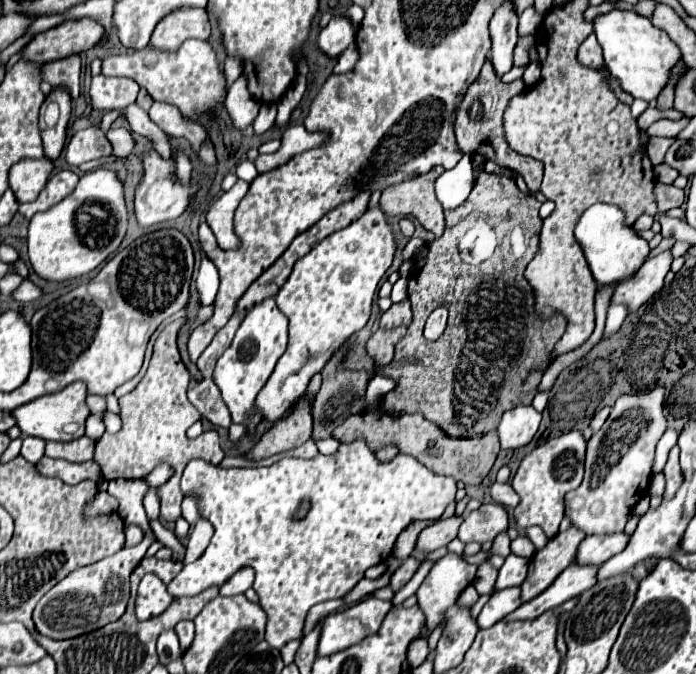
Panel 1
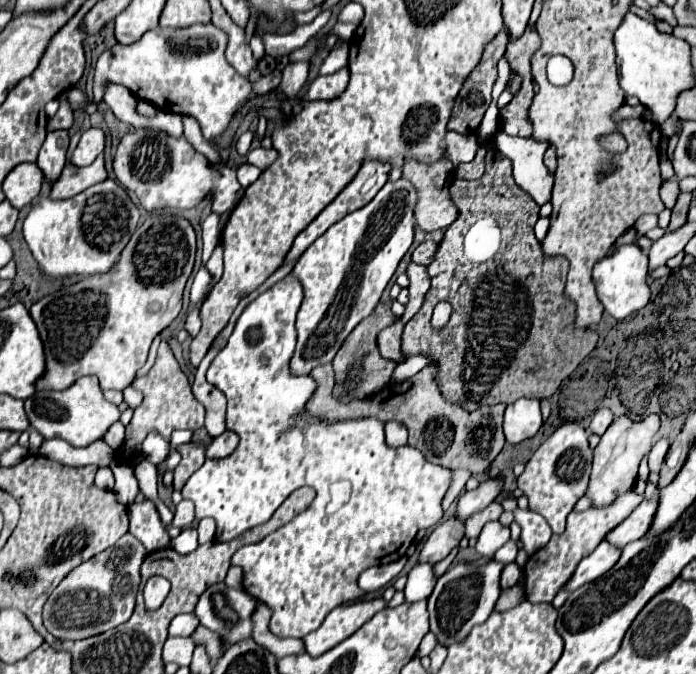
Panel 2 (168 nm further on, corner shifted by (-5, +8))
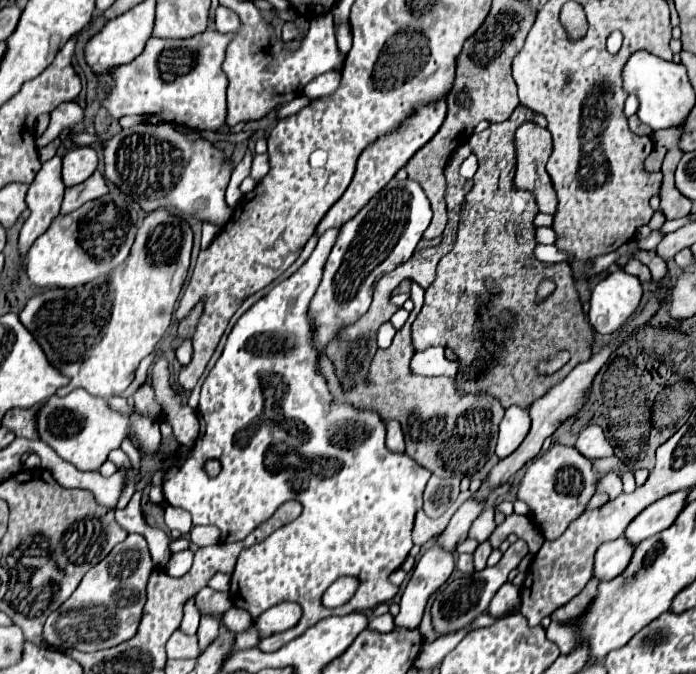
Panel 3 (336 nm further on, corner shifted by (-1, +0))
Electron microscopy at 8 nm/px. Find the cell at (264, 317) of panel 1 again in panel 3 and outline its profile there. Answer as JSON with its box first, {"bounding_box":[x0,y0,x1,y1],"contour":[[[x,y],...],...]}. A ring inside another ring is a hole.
{"bounding_box":[163,229,431,651],"contour":[[[329,229],[325,231],[321,237],[319,237],[319,243],[315,247],[315,251],[311,253],[311,257],[303,263],[303,267],[293,273],[289,279],[281,281],[279,285],[275,285],[265,297],[261,297],[249,311],[245,311],[235,327],[231,329],[231,333],[227,335],[227,343],[225,343],[225,349],[221,353],[221,357],[217,359],[215,367],[209,371],[203,387],[201,387],[201,401],[199,401],[199,415],[201,415],[201,433],[193,445],[193,453],[189,459],[181,459],[177,465],[173,465],[167,475],[165,475],[165,481],[163,481],[163,493],[165,493],[165,499],[169,505],[173,507],[181,507],[181,509],[187,509],[191,515],[193,515],[193,525],[215,525],[221,529],[223,533],[223,541],[239,541],[243,537],[247,537],[251,531],[255,531],[263,521],[267,521],[275,509],[279,505],[283,505],[285,501],[289,499],[297,499],[303,503],[303,513],[291,521],[289,525],[285,527],[279,527],[277,531],[273,531],[265,541],[245,549],[239,559],[237,559],[237,567],[233,571],[233,577],[231,577],[231,599],[237,607],[249,611],[253,617],[255,615],[261,615],[263,611],[267,611],[269,607],[277,605],[277,603],[283,603],[283,601],[297,601],[303,609],[303,615],[299,619],[299,623],[283,633],[275,633],[267,639],[259,639],[259,635],[237,635],[237,645],[239,647],[259,647],[261,651],[275,651],[279,647],[283,647],[285,643],[293,641],[295,637],[303,635],[309,627],[313,627],[315,623],[319,623],[321,619],[325,617],[331,617],[331,615],[347,615],[347,613],[353,613],[353,611],[367,611],[367,609],[373,609],[377,607],[379,603],[385,603],[389,601],[395,593],[397,593],[397,587],[389,583],[389,573],[399,569],[401,563],[405,561],[405,557],[409,555],[411,547],[413,547],[413,541],[411,541],[411,531],[413,531],[413,523],[415,523],[415,515],[417,511],[423,507],[423,491],[425,491],[425,485],[431,477],[431,473],[427,469],[423,469],[421,465],[417,465],[411,457],[407,457],[405,453],[391,453],[387,447],[385,447],[385,423],[381,421],[381,417],[373,411],[359,411],[351,405],[333,405],[331,401],[331,393],[325,385],[325,379],[319,375],[317,371],[317,355],[315,355],[315,349],[311,347],[311,325],[309,325],[309,317],[307,317],[307,307],[309,307],[309,301],[321,281],[321,271],[323,271],[323,265],[325,265],[325,259],[335,243],[335,235],[337,235],[339,229]],[[207,459],[219,459],[223,469],[217,477],[209,479],[209,475],[203,471],[203,461]],[[343,575],[353,575],[353,577],[361,577],[361,587],[357,589],[357,593],[351,597],[349,603],[341,605],[341,607],[335,607],[335,609],[327,609],[323,607],[321,603],[321,595],[325,593],[325,589],[339,577]]]}

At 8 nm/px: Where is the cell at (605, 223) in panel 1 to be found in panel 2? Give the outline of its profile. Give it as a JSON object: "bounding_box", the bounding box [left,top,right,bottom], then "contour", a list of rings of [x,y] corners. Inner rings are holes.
{"bounding_box":[593,245,649,321],"contour":[[[623,245],[611,257],[605,257],[595,265],[593,281],[597,285],[597,297],[603,303],[605,311],[617,321],[627,319],[635,311],[643,309],[649,303],[649,285],[647,285],[647,255],[637,245]]]}

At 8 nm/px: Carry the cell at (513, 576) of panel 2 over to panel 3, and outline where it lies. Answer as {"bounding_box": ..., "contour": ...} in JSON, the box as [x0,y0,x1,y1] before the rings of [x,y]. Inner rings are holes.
{"bounding_box":[489,581,519,615],"contour":[[[507,581],[507,583],[503,583],[503,587],[497,591],[497,595],[493,597],[493,601],[491,601],[491,605],[489,605],[489,613],[491,615],[503,615],[503,613],[507,613],[511,607],[515,607],[515,605],[519,605],[519,589],[511,583],[511,581]]]}

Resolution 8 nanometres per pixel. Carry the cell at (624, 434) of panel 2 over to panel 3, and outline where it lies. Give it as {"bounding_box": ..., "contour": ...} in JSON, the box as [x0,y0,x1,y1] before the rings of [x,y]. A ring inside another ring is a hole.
{"bounding_box":[597,471,623,499],"contour":[[[615,471],[605,473],[597,481],[597,493],[605,493],[605,495],[609,495],[609,499],[619,497],[623,493],[623,479],[621,479],[621,475],[617,475]]]}

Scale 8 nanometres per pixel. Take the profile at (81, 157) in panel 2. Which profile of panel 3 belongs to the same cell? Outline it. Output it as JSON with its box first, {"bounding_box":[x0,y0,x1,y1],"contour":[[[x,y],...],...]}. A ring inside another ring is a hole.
{"bounding_box":[63,145,97,187],"contour":[[[91,145],[75,147],[63,157],[63,181],[67,187],[83,183],[97,169],[97,153]]]}

